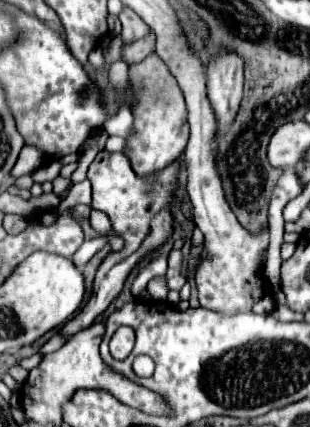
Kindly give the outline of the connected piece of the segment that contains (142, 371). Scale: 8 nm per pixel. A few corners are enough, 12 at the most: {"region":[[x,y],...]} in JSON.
{"region":[[148,355],[136,357],[134,373],[150,377],[154,361]]}

